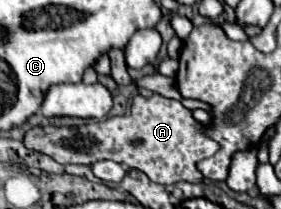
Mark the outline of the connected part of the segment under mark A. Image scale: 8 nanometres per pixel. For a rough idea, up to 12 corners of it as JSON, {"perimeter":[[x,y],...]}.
{"perimeter":[[153,93],[131,113],[33,127],[59,163],[113,159],[151,181],[201,183],[217,153],[191,111]]}

